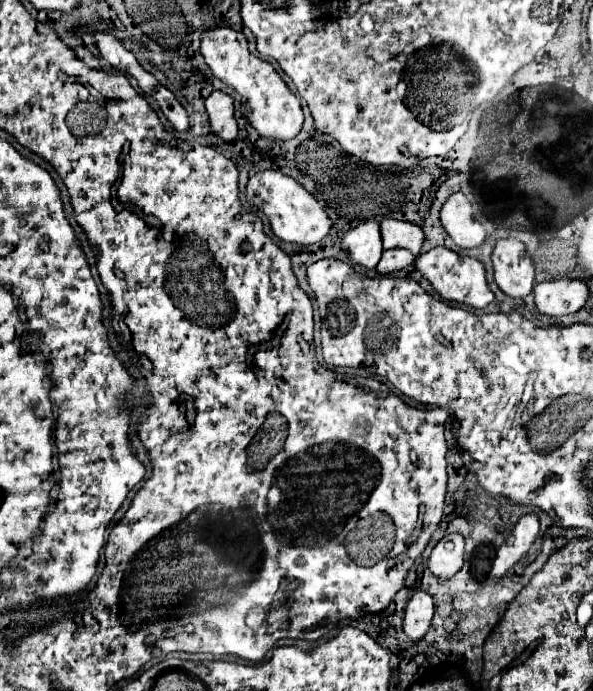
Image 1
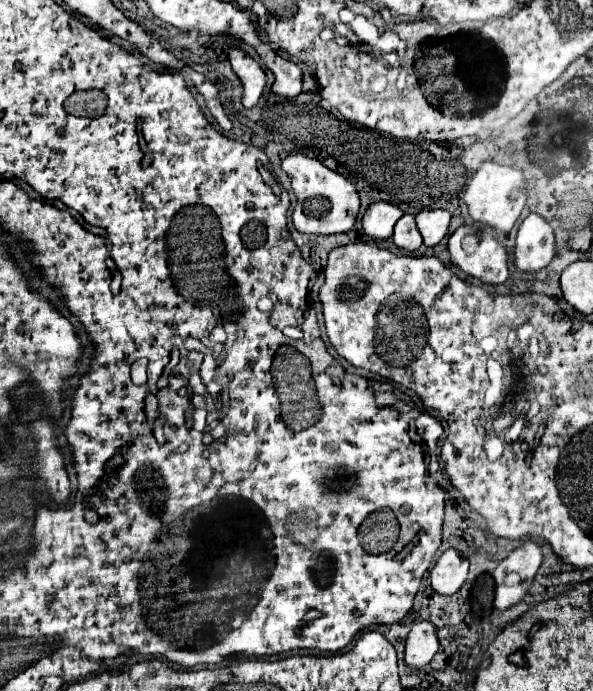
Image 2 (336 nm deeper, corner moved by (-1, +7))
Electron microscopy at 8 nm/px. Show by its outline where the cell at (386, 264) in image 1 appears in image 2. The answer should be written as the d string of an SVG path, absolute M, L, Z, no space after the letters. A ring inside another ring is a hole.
M404 214L394 228L394 242L402 250L418 250L422 246L422 236L416 228L416 220L412 214Z

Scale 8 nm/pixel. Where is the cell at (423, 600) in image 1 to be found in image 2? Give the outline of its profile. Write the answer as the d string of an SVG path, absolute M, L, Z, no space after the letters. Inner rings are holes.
M418 620L406 638L406 664L422 670L434 658L438 648L440 644L436 638L436 628L430 622Z

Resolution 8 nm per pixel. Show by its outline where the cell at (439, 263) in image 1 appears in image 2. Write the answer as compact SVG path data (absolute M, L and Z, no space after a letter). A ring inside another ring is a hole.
M464 224L448 238L452 262L474 278L480 278L490 284L504 284L510 276L506 246L500 244L492 234L478 234L474 244L476 250L468 254L464 250L464 244L468 244L468 236L474 236L474 226Z

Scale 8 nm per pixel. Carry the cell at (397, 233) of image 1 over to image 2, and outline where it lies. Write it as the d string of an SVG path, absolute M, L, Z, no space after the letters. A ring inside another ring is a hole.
M422 210L416 214L416 226L426 246L436 246L448 234L448 210Z

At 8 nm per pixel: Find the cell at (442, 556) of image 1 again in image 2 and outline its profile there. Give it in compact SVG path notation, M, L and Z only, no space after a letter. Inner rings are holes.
M450 548L438 558L436 566L432 568L430 584L434 592L442 596L452 596L466 582L466 574L468 574L468 558L458 550Z

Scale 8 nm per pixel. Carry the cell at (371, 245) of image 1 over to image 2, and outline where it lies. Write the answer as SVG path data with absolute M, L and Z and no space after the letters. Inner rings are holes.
M374 202L368 206L364 218L362 218L362 226L364 226L364 232L372 238L380 238L380 240L386 240L392 236L392 230L394 230L394 224L404 216L404 212L390 204L390 202Z

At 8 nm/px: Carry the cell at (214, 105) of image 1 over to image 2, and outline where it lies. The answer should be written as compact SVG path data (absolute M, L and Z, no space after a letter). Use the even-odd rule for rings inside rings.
M230 48L228 50L228 58L230 58L230 64L232 64L234 72L240 76L240 82L244 84L242 104L246 108L252 108L260 100L262 90L266 86L264 68L240 48Z

